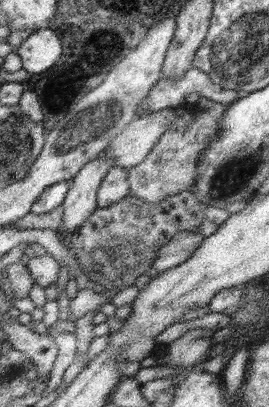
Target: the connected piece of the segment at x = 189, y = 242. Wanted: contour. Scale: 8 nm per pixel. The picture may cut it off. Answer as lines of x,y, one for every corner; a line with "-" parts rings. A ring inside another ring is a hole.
200,232
176,234
163,248
160,248
158,258
154,260
152,268
144,275
156,277
166,270
183,264
194,255
203,240
204,237

